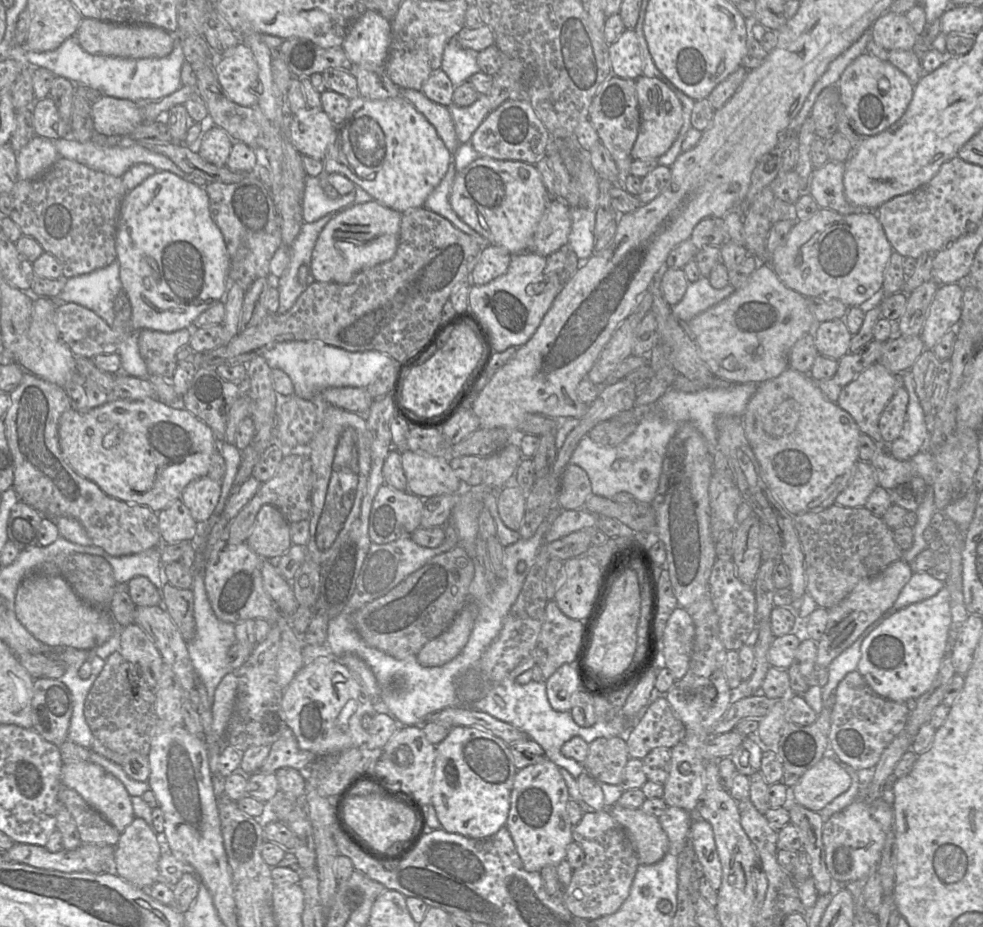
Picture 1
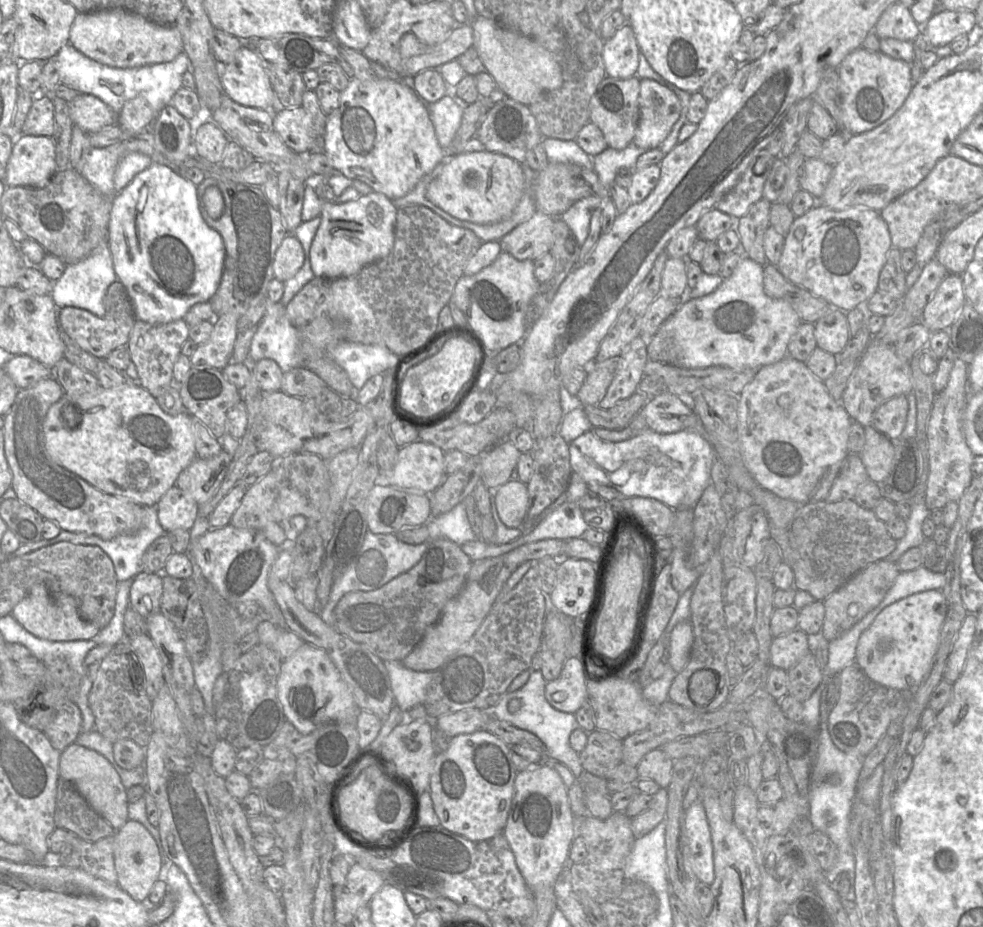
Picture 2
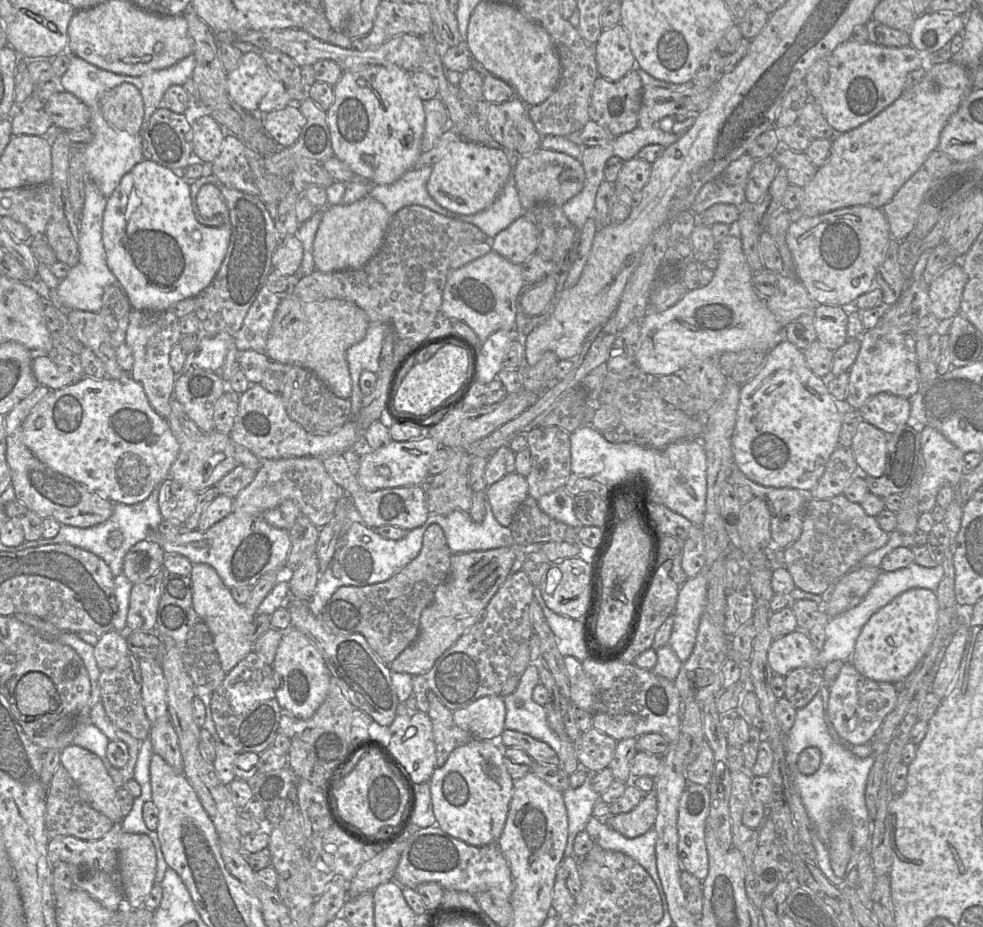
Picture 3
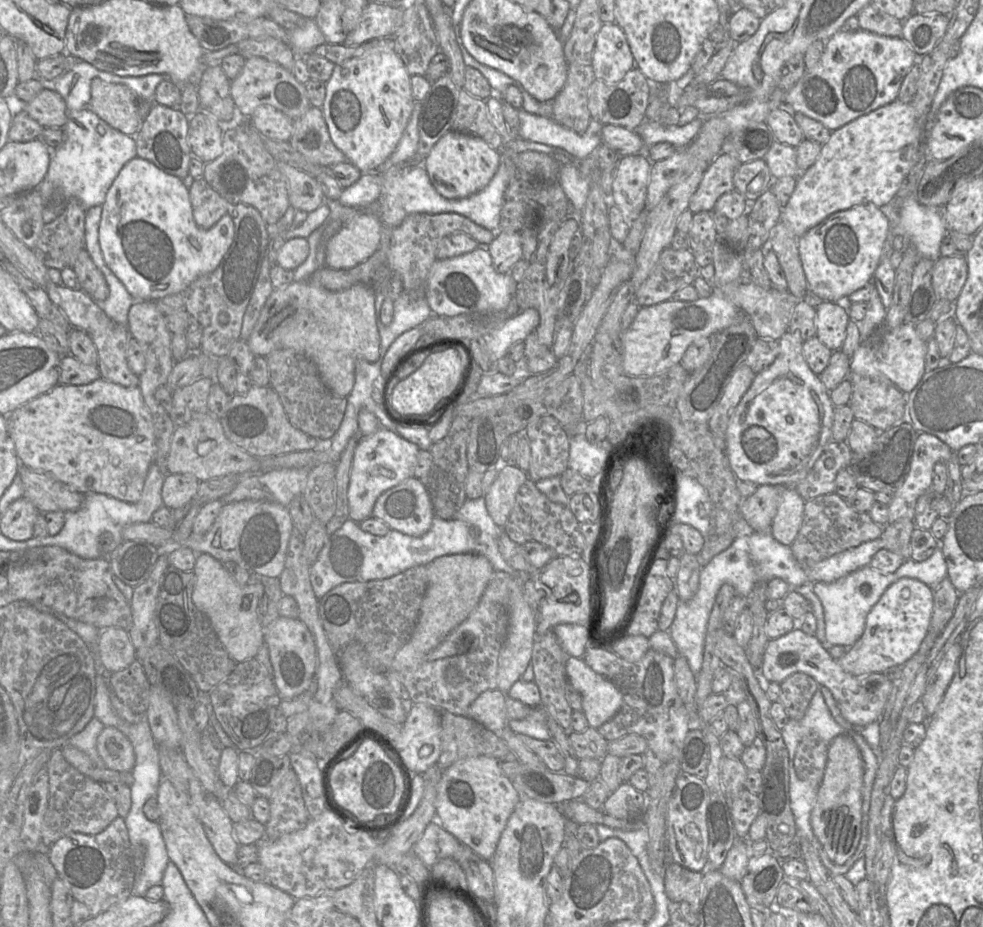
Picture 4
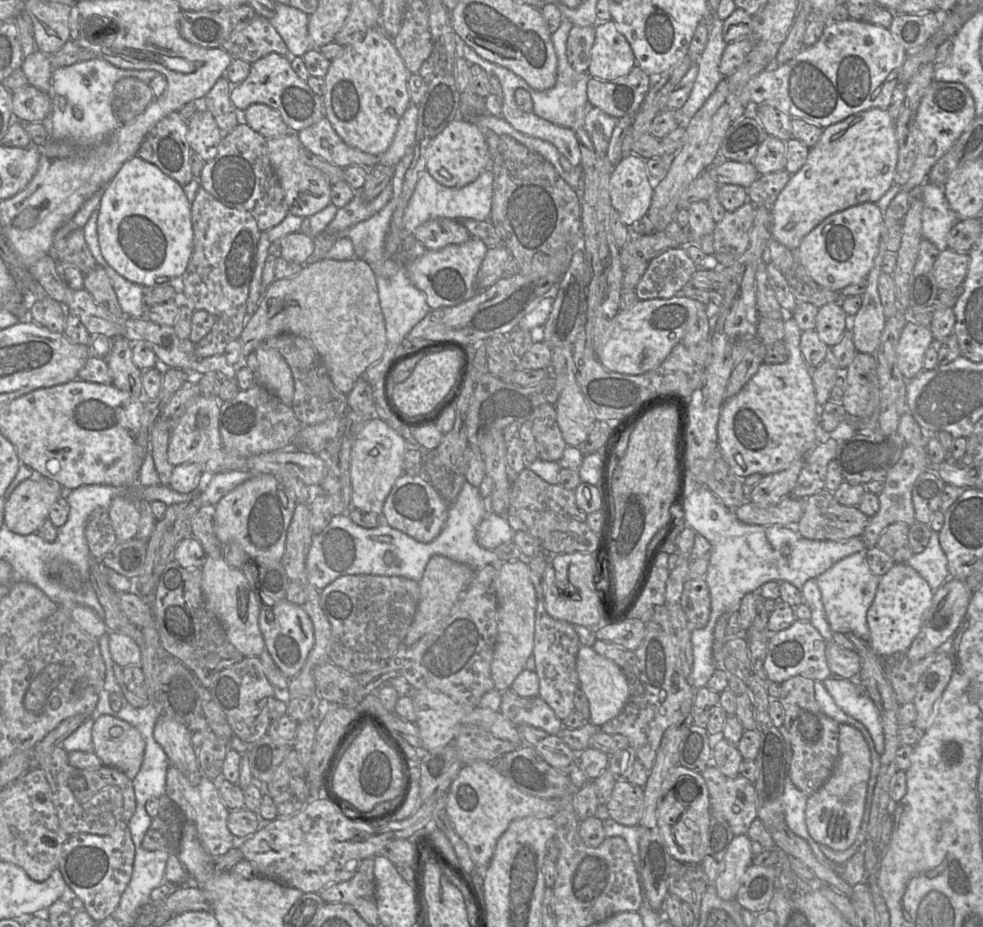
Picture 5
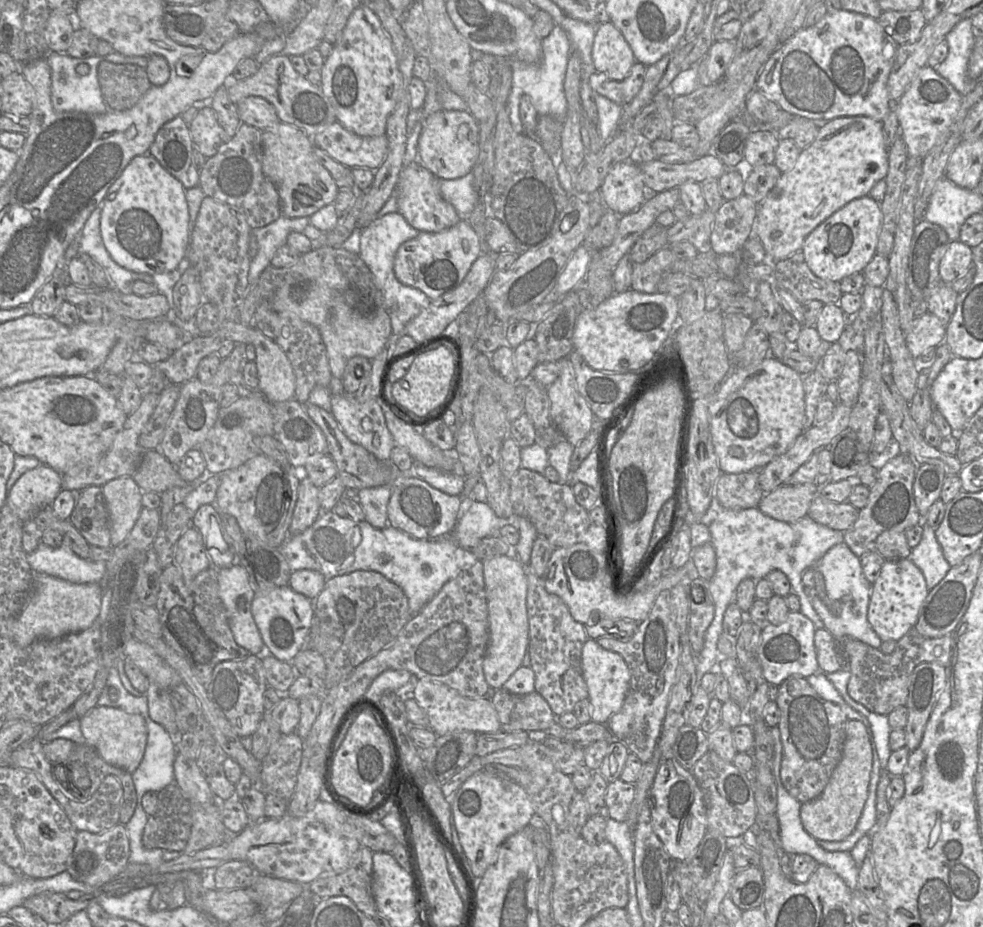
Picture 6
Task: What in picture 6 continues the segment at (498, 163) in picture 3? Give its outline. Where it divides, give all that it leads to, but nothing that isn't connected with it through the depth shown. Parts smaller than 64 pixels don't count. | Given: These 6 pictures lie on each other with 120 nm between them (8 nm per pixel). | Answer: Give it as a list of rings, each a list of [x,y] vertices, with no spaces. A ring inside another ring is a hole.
[[[441,109],[420,122],[419,163],[438,179],[457,179],[472,171],[480,156],[479,125],[469,111]]]

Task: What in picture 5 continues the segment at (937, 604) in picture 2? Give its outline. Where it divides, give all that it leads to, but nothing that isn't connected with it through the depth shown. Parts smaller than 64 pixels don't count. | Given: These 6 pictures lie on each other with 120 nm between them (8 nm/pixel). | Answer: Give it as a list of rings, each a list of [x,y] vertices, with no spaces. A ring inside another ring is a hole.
[[[896,563],[880,577],[875,598],[867,612],[868,643],[878,656],[906,652],[920,633],[934,592],[928,582],[907,563]],[[831,640],[826,642],[825,655],[832,676],[857,679],[861,658],[855,650],[845,649]]]

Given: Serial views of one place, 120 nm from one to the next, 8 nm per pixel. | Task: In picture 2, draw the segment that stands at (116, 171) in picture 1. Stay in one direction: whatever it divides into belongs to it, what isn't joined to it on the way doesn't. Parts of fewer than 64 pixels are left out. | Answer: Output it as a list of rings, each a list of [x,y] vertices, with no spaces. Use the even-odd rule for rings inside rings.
[[[147,136],[132,137],[106,147],[92,147],[79,163],[79,171],[98,191],[114,197],[114,173],[119,161],[131,152],[139,152],[151,157],[155,163],[168,166],[178,173],[178,166],[164,158],[155,150]]]

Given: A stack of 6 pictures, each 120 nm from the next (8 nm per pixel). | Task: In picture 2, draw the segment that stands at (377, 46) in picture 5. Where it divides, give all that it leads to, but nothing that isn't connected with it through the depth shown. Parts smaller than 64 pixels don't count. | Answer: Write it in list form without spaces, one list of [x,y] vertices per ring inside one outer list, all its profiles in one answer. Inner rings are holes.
[[[353,77],[339,96],[338,108],[327,116],[323,151],[334,174],[343,174],[351,180],[364,182],[373,191],[395,200],[408,194],[423,176],[443,161],[445,150],[437,140],[428,105],[411,85],[391,79],[359,80]]]

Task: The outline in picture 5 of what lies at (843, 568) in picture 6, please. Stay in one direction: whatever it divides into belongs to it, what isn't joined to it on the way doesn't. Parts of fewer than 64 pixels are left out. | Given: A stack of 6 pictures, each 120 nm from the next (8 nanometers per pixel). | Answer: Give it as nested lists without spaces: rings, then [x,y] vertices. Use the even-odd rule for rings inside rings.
[[[857,552],[839,560],[816,577],[826,618],[833,632],[853,633],[865,641],[869,640],[867,612],[875,598],[879,580],[880,577],[871,572],[865,552]]]

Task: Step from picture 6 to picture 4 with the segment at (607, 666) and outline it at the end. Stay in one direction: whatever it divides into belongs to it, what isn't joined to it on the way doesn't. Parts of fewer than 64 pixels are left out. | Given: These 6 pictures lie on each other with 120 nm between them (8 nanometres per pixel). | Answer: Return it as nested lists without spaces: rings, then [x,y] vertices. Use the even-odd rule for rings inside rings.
[[[568,657],[566,673],[569,683],[582,697],[582,711],[590,727],[597,729],[619,711],[623,701],[620,690],[590,668],[583,658]]]

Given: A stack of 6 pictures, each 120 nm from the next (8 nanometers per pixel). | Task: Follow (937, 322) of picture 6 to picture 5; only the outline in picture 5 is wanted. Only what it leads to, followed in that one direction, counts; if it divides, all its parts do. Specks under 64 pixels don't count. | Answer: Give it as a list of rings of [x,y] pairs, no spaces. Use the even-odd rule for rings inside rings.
[[[908,319],[897,345],[897,362],[904,378],[909,381],[923,371],[924,356],[931,344],[935,343],[929,326],[920,325]]]

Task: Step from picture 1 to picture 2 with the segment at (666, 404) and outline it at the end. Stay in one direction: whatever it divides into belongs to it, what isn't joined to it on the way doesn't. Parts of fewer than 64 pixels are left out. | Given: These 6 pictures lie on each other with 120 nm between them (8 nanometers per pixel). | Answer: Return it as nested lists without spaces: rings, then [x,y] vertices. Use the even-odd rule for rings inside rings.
[[[647,428],[637,436],[620,441],[607,442],[589,430],[569,444],[570,466],[587,484],[601,484],[615,488],[624,497],[650,497],[672,509],[694,508],[706,487],[711,483],[711,469],[716,459],[708,440],[699,433],[682,430],[675,433],[657,433]]]

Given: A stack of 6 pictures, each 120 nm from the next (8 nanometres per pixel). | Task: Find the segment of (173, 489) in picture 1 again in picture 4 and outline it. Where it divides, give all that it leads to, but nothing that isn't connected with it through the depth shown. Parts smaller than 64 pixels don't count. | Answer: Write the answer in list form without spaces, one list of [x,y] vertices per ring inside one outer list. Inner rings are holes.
[[[102,377],[86,385],[59,384],[49,392],[20,406],[6,417],[8,432],[14,442],[16,455],[21,465],[26,466],[31,470],[47,474],[54,479],[69,485],[82,494],[91,492],[103,493],[128,503],[135,503],[140,500],[148,469],[150,465],[155,462],[156,443],[153,418],[144,403],[139,387],[123,387],[119,384],[105,380]]]

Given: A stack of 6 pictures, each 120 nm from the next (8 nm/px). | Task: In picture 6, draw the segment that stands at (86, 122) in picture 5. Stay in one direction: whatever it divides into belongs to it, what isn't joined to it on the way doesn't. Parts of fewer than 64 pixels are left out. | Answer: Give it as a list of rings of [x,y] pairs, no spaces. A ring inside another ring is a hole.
[[[113,51],[105,56],[74,58],[66,53],[49,52],[46,56],[46,60],[51,70],[51,102],[56,111],[102,114],[108,111],[108,107],[103,99],[98,81],[98,65],[100,62],[109,61],[115,64],[134,64],[145,69],[148,65],[149,57],[126,56]],[[79,64],[87,64],[89,66],[89,73],[87,75],[80,76],[77,74],[76,67]]]

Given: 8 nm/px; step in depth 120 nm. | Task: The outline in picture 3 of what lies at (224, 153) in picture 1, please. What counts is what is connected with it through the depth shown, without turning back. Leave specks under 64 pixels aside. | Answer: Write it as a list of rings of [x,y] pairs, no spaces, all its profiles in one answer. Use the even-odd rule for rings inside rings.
[[[210,114],[198,118],[191,126],[193,155],[202,164],[213,163],[220,154],[226,134]]]

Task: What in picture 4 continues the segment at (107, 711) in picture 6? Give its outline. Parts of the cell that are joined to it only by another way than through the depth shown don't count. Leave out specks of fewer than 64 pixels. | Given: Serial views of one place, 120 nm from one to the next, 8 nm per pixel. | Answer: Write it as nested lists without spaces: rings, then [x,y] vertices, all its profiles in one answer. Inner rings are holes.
[[[104,727],[96,741],[97,751],[106,768],[131,772],[135,765],[134,749],[129,739],[115,727]]]

